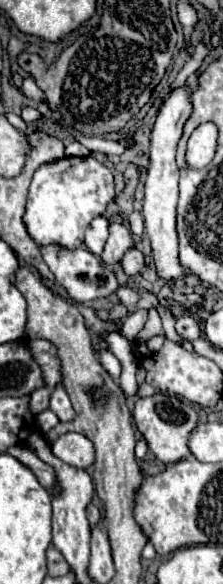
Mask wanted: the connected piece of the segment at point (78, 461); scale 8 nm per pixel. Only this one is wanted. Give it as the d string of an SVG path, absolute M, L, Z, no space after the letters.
M66 433L66 435L60 435L50 447L60 461L72 467L88 469L94 463L94 447L86 435Z

